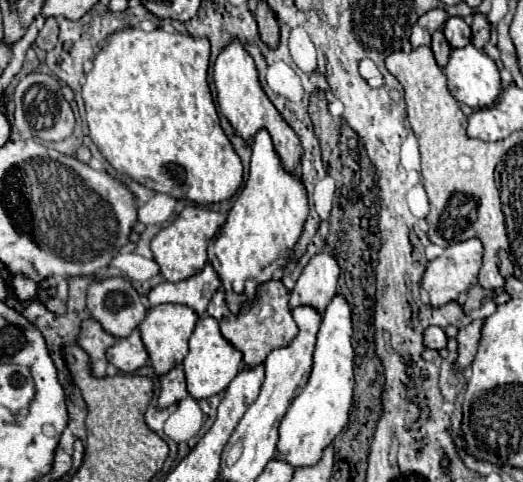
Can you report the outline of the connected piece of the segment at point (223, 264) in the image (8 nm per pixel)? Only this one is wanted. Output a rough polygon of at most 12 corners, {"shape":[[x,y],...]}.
{"shape":[[270,133],[208,247],[234,313],[288,263],[308,191]]}

